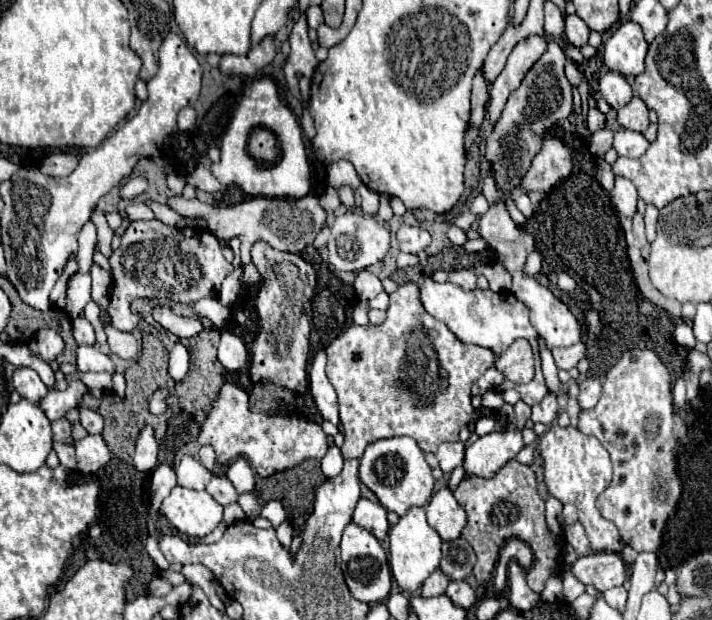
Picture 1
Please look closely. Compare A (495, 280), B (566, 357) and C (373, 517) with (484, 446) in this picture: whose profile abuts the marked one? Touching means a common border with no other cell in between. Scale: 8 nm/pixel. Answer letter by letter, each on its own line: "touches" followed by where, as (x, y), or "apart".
A: apart
B: apart
C: apart

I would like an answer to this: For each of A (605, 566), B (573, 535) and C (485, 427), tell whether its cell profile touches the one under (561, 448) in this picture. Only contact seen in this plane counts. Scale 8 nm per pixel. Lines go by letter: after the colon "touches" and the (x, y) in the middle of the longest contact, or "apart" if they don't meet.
A: touches (606, 551)
B: touches (586, 534)
C: apart

